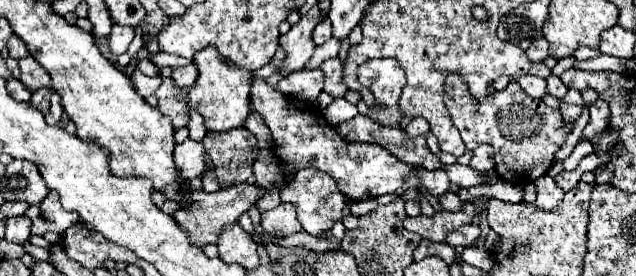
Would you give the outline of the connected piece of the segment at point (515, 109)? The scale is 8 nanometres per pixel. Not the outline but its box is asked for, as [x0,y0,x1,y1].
[444,72,570,184]

